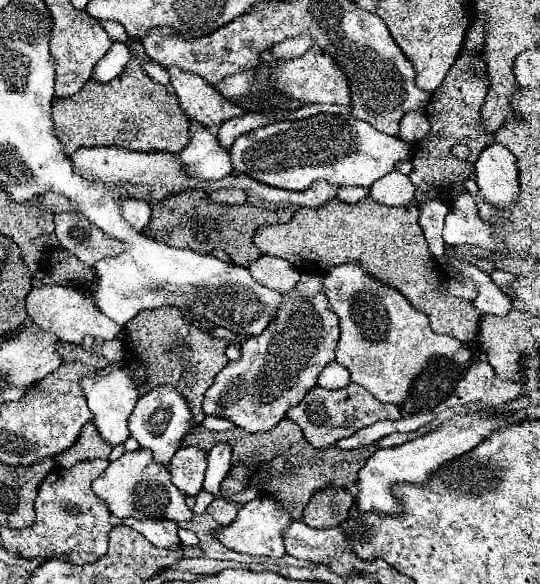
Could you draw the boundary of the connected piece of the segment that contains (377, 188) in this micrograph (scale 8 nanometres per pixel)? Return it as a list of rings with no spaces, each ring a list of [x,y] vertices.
[[[393,170],[371,186],[369,196],[385,206],[407,206],[415,202],[415,186],[405,174]]]

